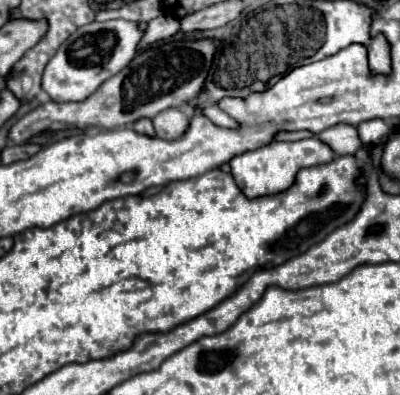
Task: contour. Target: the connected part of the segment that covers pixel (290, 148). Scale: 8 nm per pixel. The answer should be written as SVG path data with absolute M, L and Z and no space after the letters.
M316 137L304 141L272 141L256 151L234 157L230 161L230 173L244 195L254 199L256 195L274 195L276 191L284 191L284 187L292 185L292 179L300 167L314 167L316 163L328 163L328 159L334 159L334 151Z

